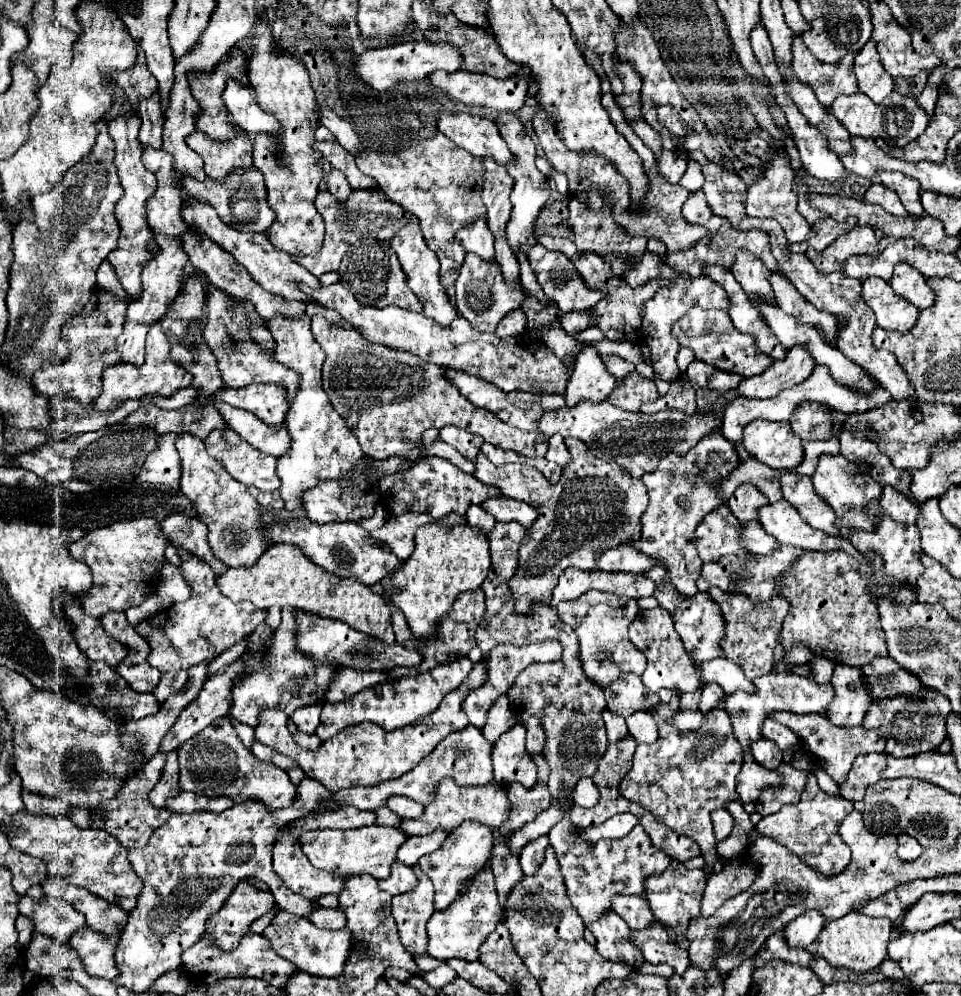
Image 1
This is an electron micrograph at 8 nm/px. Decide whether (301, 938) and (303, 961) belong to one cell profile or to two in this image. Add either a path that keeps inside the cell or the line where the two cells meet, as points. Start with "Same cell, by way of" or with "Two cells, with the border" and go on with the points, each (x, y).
Same cell, by way of (303, 950)

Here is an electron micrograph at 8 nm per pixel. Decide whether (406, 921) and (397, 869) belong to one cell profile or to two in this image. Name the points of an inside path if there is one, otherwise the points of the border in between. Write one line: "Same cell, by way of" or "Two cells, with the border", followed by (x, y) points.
Two cells, with the border (392, 897), (406, 894), (419, 884), (419, 879), (412, 867)

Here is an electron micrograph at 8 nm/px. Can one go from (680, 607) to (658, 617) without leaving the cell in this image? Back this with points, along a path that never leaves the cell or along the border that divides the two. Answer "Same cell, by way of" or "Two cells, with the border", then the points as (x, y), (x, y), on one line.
Two cells, with the border (658, 605), (668, 610), (669, 614), (671, 614), (675, 630), (683, 641), (685, 650), (691, 657), (692, 662)

